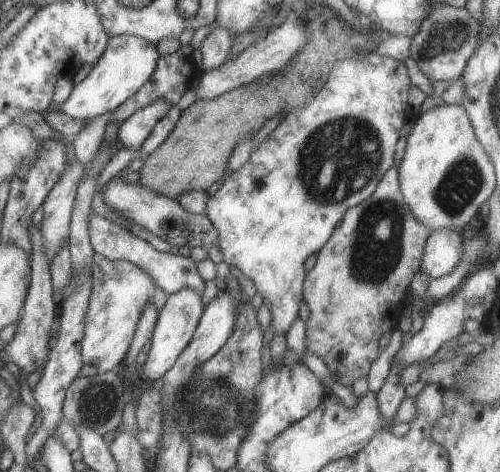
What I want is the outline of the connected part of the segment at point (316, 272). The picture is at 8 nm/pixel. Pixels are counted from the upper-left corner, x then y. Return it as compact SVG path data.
M397 167L387 168L369 198L345 210L329 240L317 251L315 263L305 274L302 284L302 300L310 312L304 321L307 352L319 356L331 376L343 386L351 386L357 378L368 374L371 363L377 358L377 340L396 328L399 300L406 298L411 278L421 268L423 245L431 234L431 230L421 226L405 206Z

